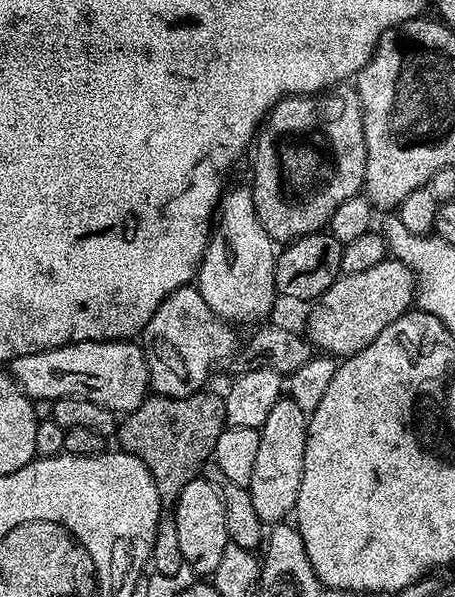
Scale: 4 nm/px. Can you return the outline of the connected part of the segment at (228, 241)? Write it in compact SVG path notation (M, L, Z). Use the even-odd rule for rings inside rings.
M248 186L226 190L211 227L209 244L197 269L195 286L219 318L230 324L253 323L261 319L279 299L275 285L277 255L274 240L263 229L255 213L253 192Z

